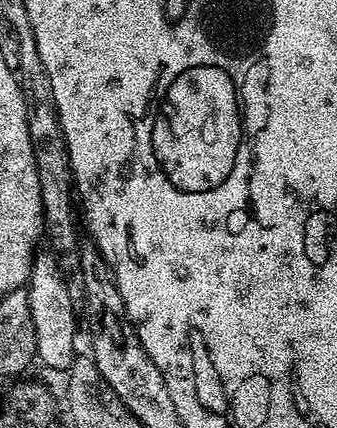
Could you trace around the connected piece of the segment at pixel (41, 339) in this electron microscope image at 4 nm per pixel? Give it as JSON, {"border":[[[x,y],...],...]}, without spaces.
{"border":[[[38,251],[32,258],[30,276],[25,289],[33,326],[35,326],[38,361],[42,361],[55,370],[68,371],[77,354],[75,350],[77,306],[69,296],[68,285],[60,270],[56,255],[52,251]]]}

